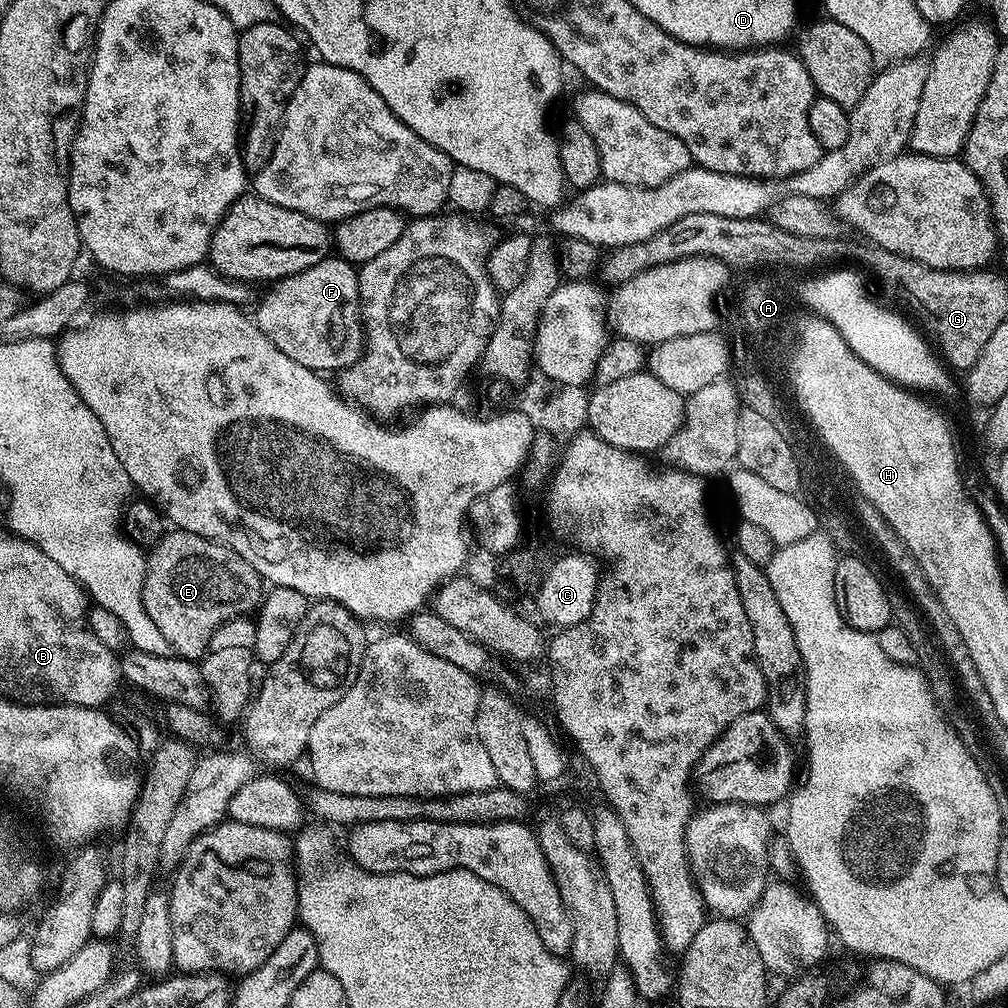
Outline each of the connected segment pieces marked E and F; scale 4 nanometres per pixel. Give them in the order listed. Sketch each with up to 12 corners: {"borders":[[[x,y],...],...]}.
{"borders":[[[168,530],[142,602],[177,657],[199,661],[255,613],[262,577],[233,548]],[[339,255],[283,276],[262,334],[317,374],[362,355],[360,277]]]}

